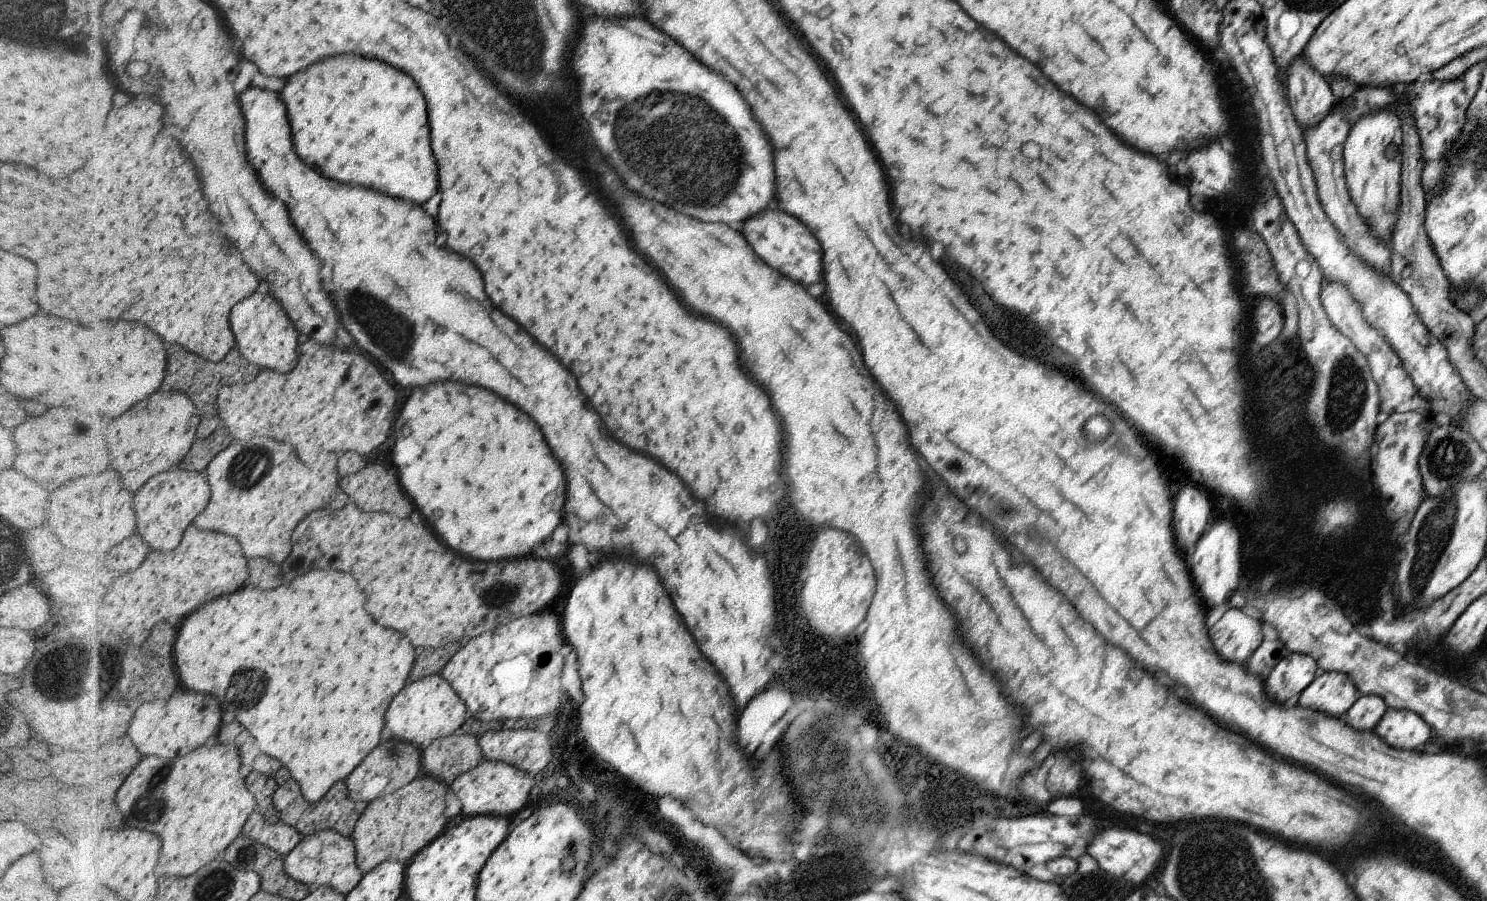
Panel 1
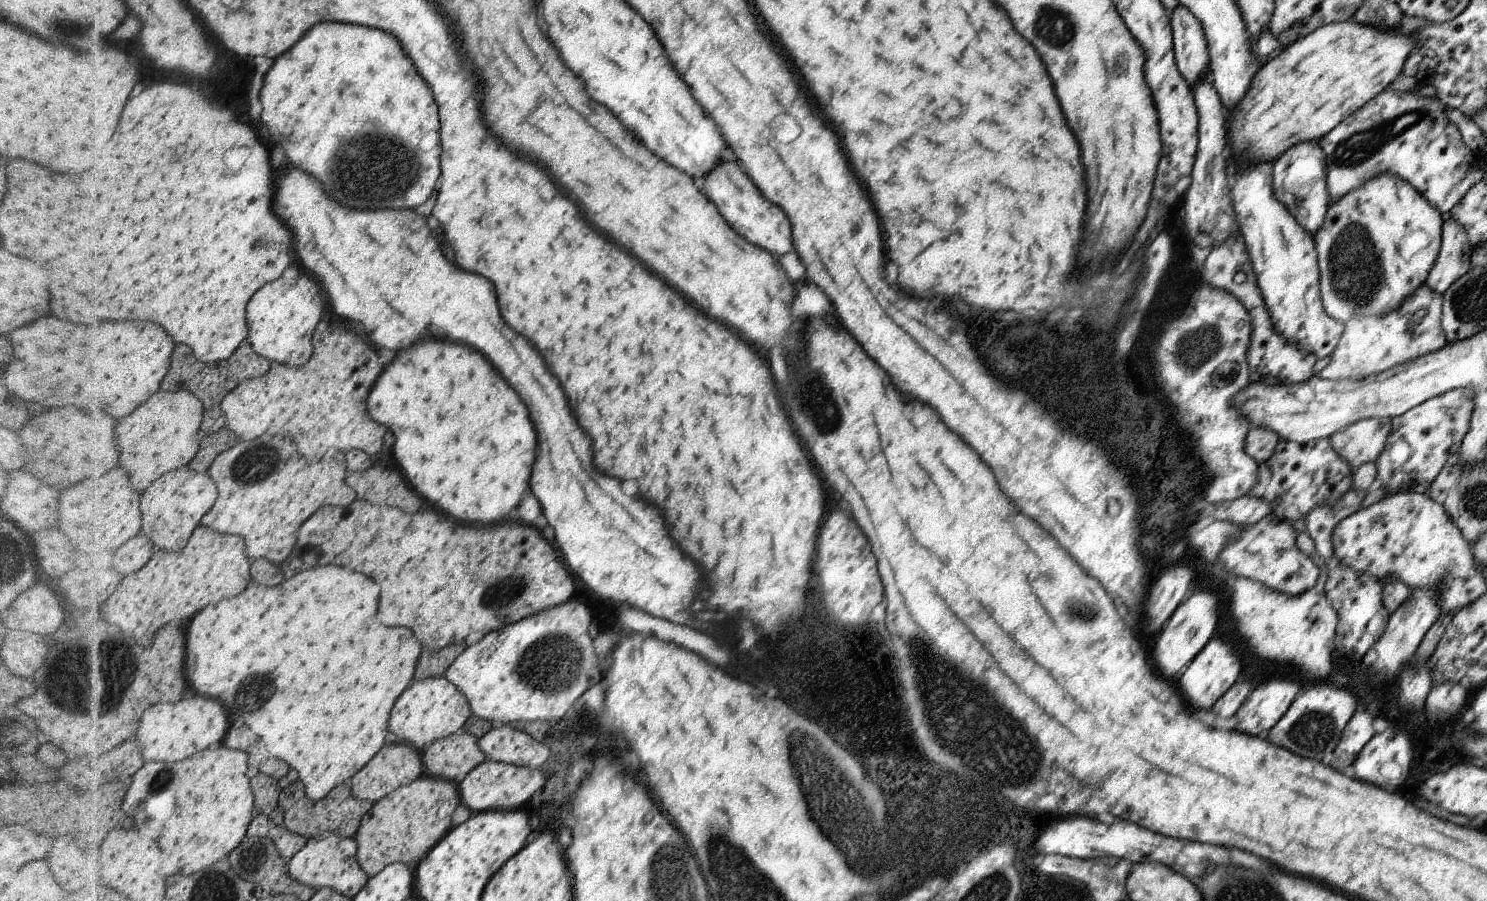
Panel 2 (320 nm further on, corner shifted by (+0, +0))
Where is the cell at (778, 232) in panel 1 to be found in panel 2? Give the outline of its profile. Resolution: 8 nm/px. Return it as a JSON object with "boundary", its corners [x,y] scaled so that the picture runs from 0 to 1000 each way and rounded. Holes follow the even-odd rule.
{"boundary":[[[486,180],[480,184],[480,189],[477,189],[473,198],[473,213],[477,222],[480,222],[480,226],[483,226],[483,231],[486,231],[486,240],[488,240],[488,244],[491,244],[491,249],[502,262],[502,266],[507,266],[507,271],[521,280],[522,284],[533,277],[533,255],[529,238],[512,218],[504,195],[502,195],[495,180]]]}

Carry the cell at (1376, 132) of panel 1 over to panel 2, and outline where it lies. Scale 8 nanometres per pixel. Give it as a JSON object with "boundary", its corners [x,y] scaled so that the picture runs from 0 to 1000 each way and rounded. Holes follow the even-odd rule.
{"boundary":[[[929,192],[894,230],[884,266],[889,337],[893,351],[905,360],[913,351],[936,347],[958,315],[969,276],[969,238],[948,204]]]}

